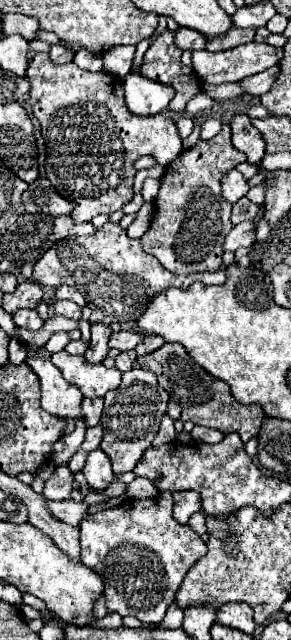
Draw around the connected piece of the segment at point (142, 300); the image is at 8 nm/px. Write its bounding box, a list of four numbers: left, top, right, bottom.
[34,222,226,330]

